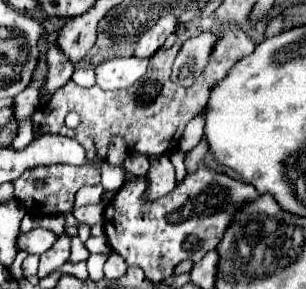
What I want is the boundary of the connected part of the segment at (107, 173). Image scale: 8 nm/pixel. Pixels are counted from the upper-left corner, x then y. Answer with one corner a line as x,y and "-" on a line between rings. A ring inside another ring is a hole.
93,163
93,167
97,167
99,171
101,171
101,185
103,185
103,189
105,191
111,191
111,193
115,193
121,185
123,185
123,181
125,181
125,171
123,171
123,167
117,167
117,165
111,165
111,163

